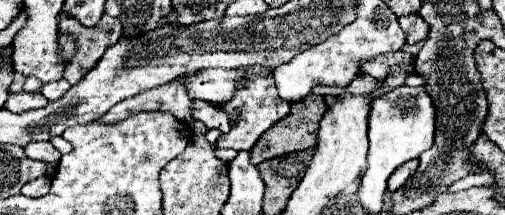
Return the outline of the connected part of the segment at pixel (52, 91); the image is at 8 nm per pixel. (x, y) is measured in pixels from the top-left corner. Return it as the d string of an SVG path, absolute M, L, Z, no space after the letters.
M58 80L58 82L50 82L50 84L44 84L40 88L40 92L48 98L49 101L55 101L60 99L71 87L71 84L66 80Z

